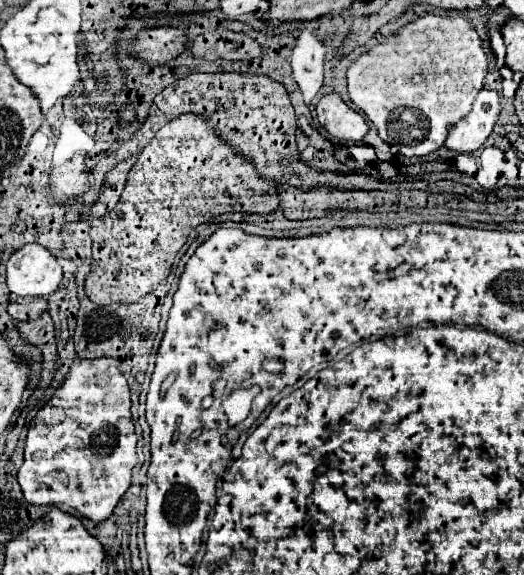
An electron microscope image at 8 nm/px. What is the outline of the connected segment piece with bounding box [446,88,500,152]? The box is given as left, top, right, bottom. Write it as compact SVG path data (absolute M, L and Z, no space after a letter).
M480 90L470 114L466 114L446 138L446 148L456 152L474 152L490 136L500 114L500 98L492 90Z

